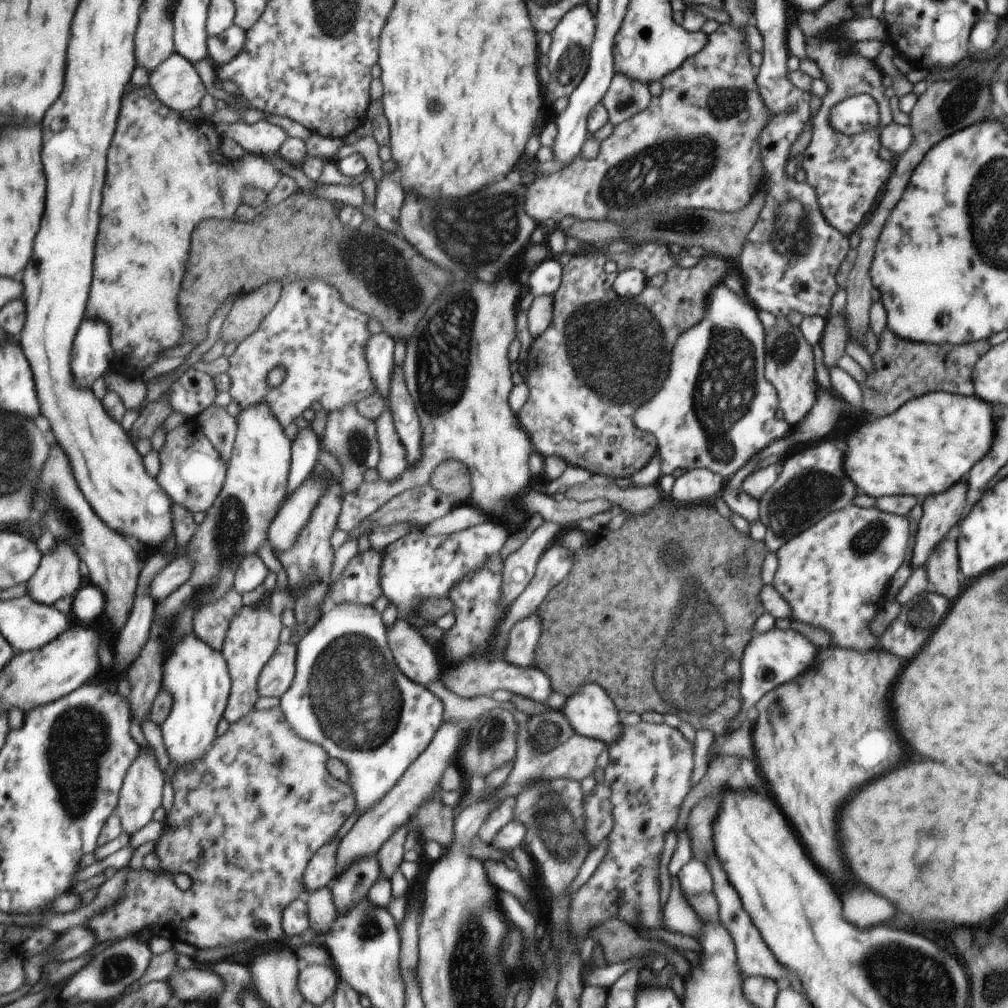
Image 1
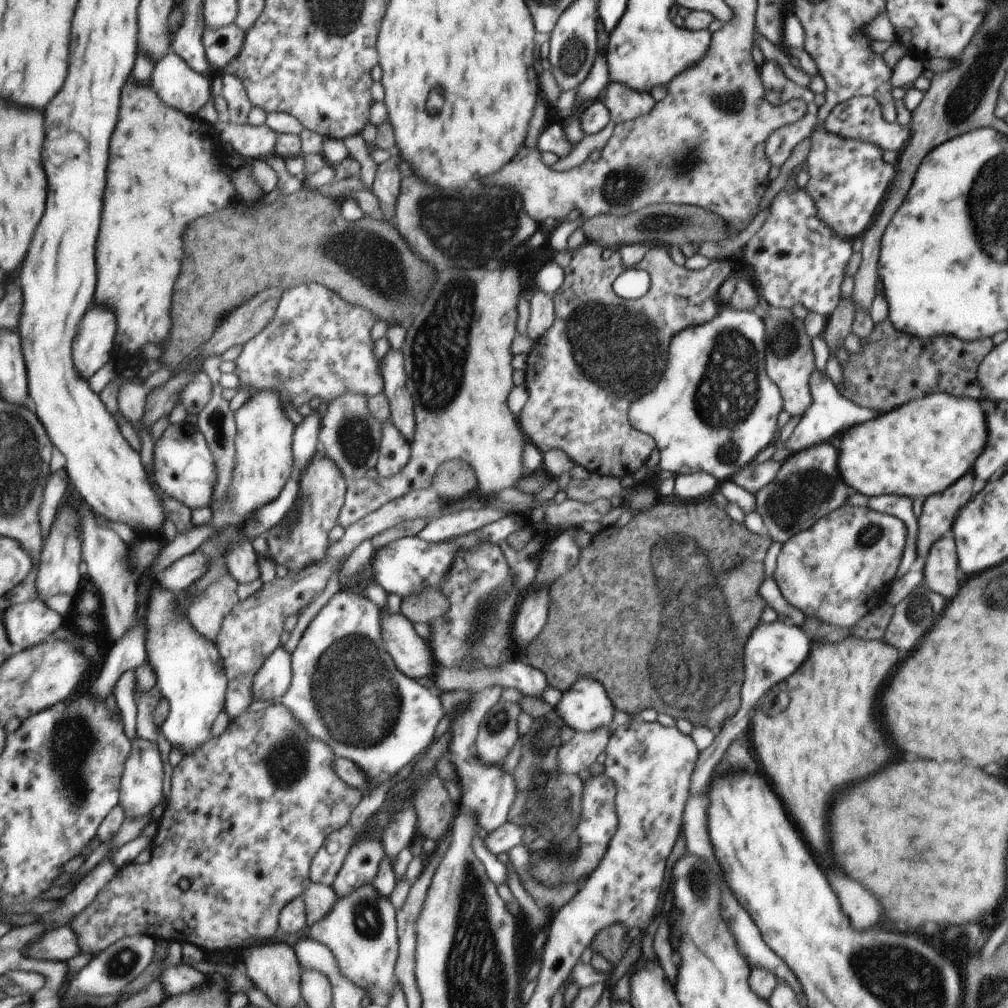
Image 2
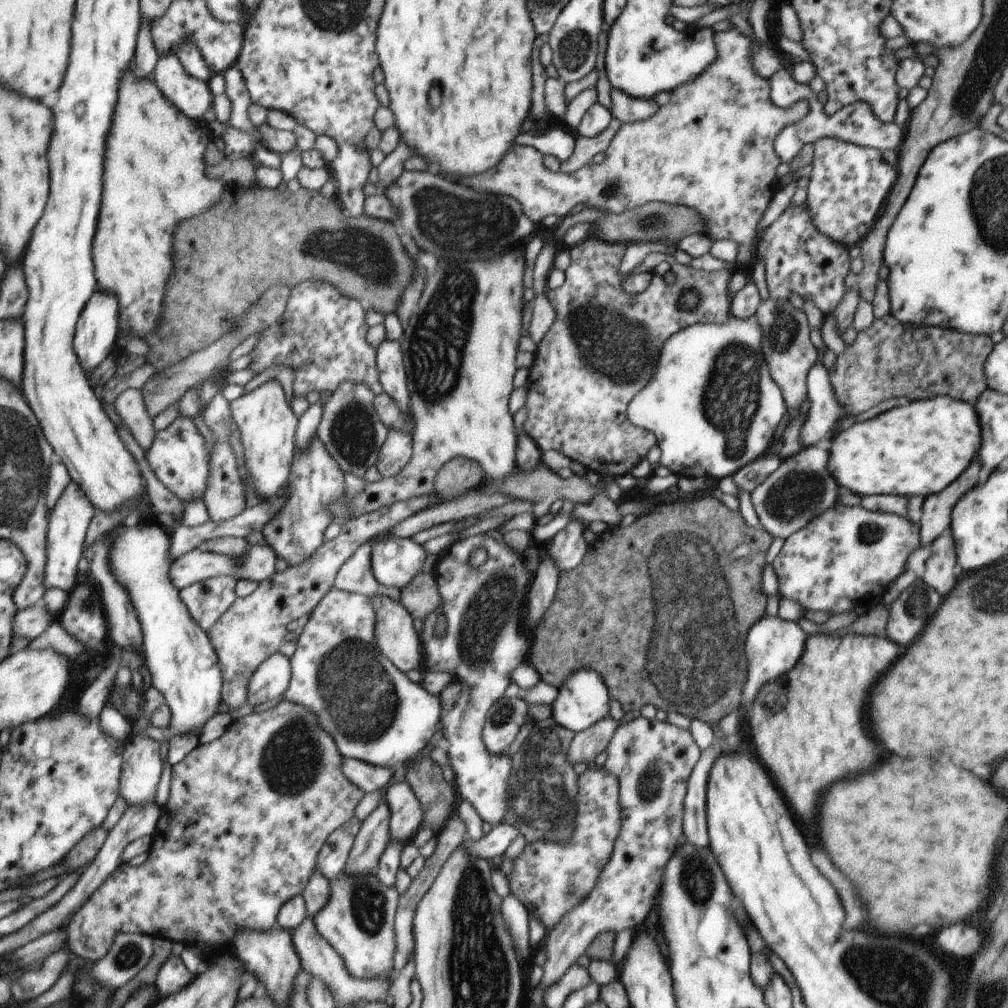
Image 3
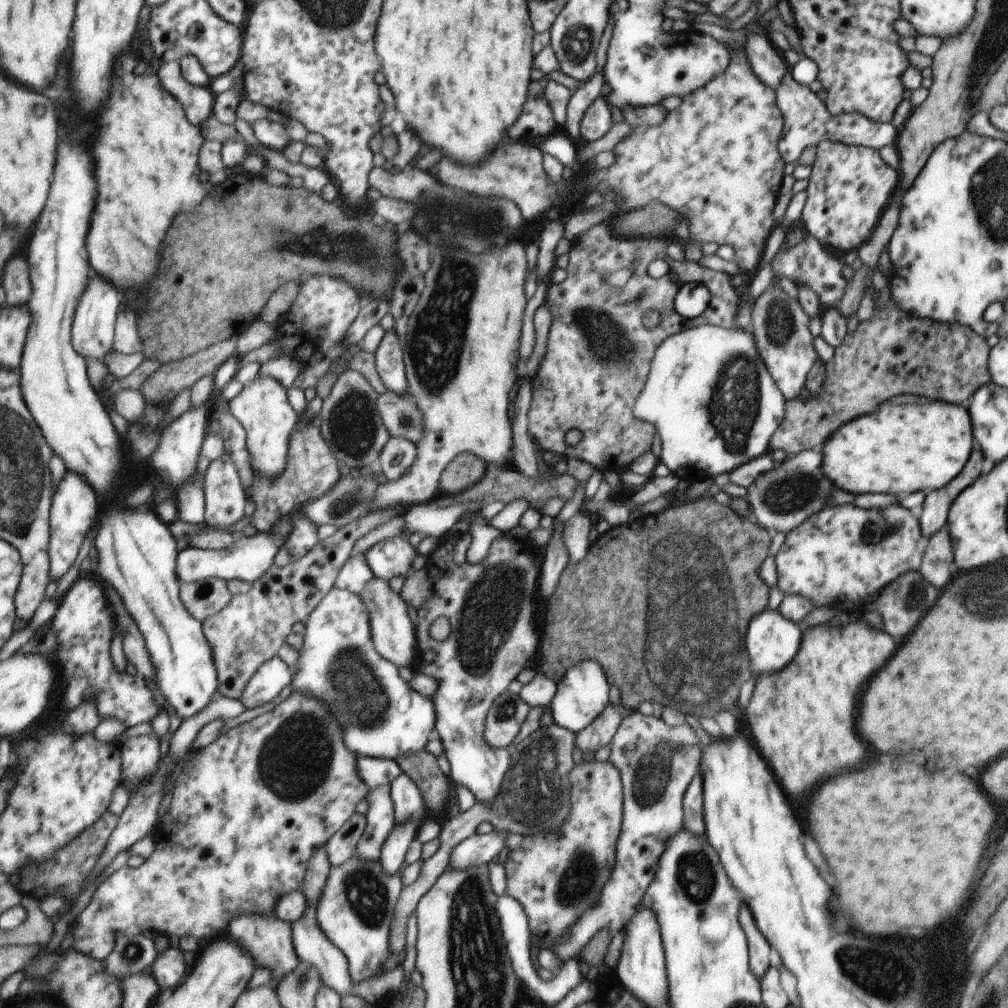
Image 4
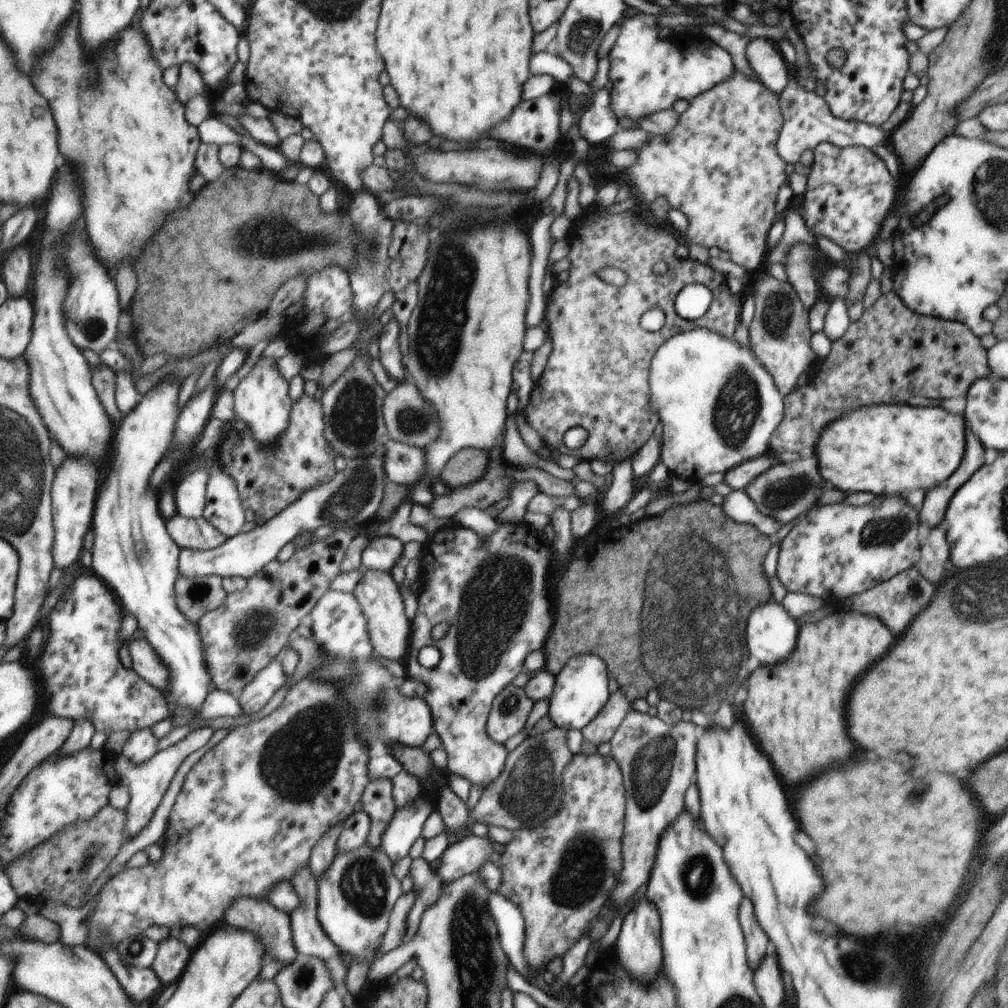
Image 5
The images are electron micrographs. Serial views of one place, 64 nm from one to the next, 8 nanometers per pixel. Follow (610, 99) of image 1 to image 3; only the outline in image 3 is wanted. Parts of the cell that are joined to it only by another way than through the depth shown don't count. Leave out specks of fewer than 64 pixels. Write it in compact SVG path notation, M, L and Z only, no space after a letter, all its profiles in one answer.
M612 87L612 118L620 123L644 121L656 115L658 104L653 99L640 99L629 96L623 91Z

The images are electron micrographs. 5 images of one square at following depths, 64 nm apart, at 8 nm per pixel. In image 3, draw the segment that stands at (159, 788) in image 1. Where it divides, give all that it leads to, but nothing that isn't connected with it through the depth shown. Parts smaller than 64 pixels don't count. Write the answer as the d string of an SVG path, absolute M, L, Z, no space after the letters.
M130 737L121 784L121 796L129 807L146 807L156 803L164 776L162 746L154 738Z

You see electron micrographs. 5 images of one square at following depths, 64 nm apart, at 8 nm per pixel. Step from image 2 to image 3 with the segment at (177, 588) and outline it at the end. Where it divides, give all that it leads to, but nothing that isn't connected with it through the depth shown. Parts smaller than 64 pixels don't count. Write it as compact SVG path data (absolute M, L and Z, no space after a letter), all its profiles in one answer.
M268 542L263 545L251 545L249 552L240 559L228 557L215 551L208 551L204 548L198 548L178 561L173 562L172 580L178 586L179 590L184 591L187 587L202 583L212 577L221 575L231 575L236 579L249 579L262 584L266 580L272 579L278 573L278 557L274 548Z

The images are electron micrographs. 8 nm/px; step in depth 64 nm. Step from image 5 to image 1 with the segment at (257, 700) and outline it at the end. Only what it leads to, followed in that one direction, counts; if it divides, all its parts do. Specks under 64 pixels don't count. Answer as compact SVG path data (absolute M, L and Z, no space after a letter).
M281 644L263 673L260 682L263 696L275 696L281 700L291 691L299 672L299 653L299 644Z

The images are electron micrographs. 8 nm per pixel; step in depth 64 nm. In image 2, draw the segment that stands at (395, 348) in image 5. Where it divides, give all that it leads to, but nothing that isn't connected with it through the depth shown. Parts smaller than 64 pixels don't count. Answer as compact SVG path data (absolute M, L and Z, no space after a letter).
M391 348L380 365L380 372L383 373L383 394L388 400L391 413L389 418L402 437L412 444L416 420L414 402L406 387L407 377L402 352Z

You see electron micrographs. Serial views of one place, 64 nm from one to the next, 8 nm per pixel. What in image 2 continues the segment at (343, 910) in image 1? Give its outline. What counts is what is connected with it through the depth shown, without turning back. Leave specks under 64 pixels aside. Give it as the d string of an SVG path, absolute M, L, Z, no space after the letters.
M363 837L354 843L345 866L333 888L340 899L352 895L354 889L361 888L361 882L372 882L380 869L385 853L380 837Z

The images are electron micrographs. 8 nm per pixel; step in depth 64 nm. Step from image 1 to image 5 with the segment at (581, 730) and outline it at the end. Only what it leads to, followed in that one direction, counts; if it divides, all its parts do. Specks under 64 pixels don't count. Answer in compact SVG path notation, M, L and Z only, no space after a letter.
M584 653L572 656L564 670L555 676L555 685L550 698L550 708L547 715L552 722L562 730L582 730L610 701L612 696L612 670L602 656Z

